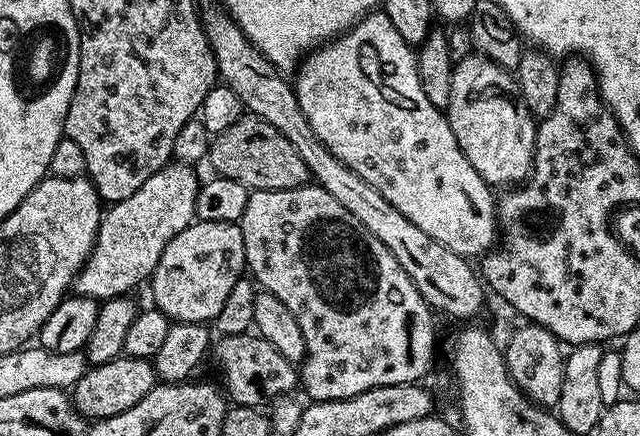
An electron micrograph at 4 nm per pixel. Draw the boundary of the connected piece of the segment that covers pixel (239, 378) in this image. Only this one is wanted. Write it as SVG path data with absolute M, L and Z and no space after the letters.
M253 332L241 333L235 337L219 336L212 353L213 356L218 356L218 369L222 372L221 384L225 396L234 405L262 407L265 406L265 401L274 401L299 388L300 373L295 362L284 359L284 355L280 355L280 351L276 351L268 339Z

